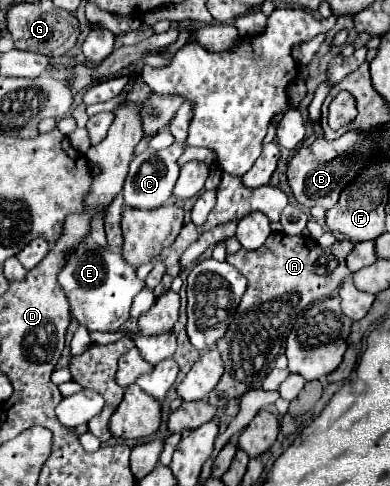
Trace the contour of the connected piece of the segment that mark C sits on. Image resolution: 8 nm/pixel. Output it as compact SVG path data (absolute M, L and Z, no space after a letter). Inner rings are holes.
M183 103L181 109L177 111L175 119L169 125L171 133L177 139L175 145L171 145L167 149L161 149L161 151L145 149L143 153L135 155L135 159L131 161L129 175L127 175L125 187L123 187L123 197L125 197L125 205L127 207L135 207L135 209L155 209L155 207L161 207L163 203L167 203L173 197L173 187L175 187L175 181L179 177L177 159L183 153L183 143L185 143L185 137L187 137L187 127L189 127L189 121L191 121L191 115L193 115L191 107L193 105Z

